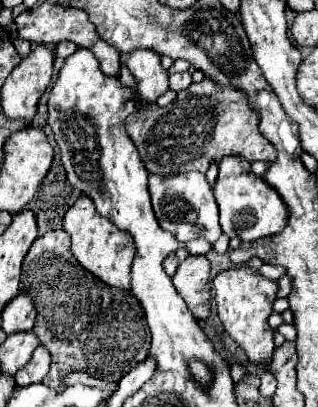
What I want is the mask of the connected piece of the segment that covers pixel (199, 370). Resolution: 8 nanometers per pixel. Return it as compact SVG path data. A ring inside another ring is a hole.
M189 361L189 371L191 371L193 379L199 381L201 385L207 385L211 381L211 369L207 365L203 365L201 361Z

